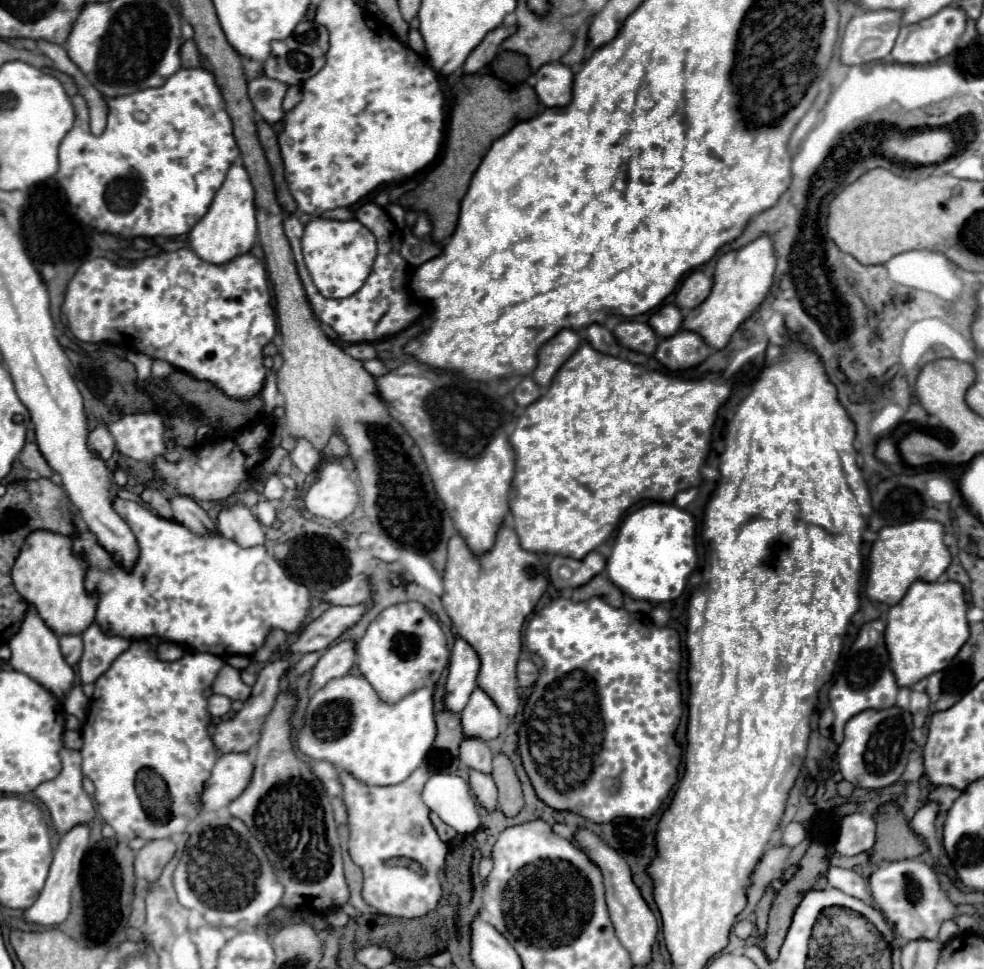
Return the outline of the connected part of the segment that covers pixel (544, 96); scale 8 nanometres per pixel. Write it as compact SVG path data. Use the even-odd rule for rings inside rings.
M548 63L536 73L536 95L546 107L566 107L572 101L574 73L562 63Z

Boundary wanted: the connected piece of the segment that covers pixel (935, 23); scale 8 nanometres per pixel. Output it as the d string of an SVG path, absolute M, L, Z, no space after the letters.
M944 7L940 13L916 23L916 25L904 25L898 33L896 45L892 49L892 59L896 63L906 63L906 65L926 65L926 63L936 63L938 59L946 57L952 53L956 47L958 39L962 37L966 29L966 15L960 7Z

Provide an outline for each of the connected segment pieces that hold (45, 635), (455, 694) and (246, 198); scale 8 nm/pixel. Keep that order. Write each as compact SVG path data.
M30 605L28 607L28 615L24 619L24 625L22 629L12 637L12 641L8 643L10 645L10 659L8 663L20 671L20 673L26 673L28 677L32 677L34 681L38 681L40 685L44 685L50 693L54 693L60 701L64 701L66 693L72 689L72 683L74 683L74 671L72 667L64 661L62 653L60 653L60 645L58 645L58 635L46 627L46 623L38 617L36 609Z
M456 639L452 657L450 657L450 667L448 667L448 681L446 681L446 697L444 705L452 713L460 713L472 691L476 689L476 675L480 669L480 659L476 651L464 641Z
M234 163L226 173L222 187L218 189L208 213L192 227L188 235L190 249L204 261L212 265L224 265L244 253L248 253L257 241L256 209L254 209L254 189L244 165Z

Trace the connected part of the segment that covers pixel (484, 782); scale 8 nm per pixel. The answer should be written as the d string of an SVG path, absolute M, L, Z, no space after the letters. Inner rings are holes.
M468 771L468 773L470 773L470 789L476 801L494 813L498 809L498 797L496 797L496 785L492 777L478 771Z

